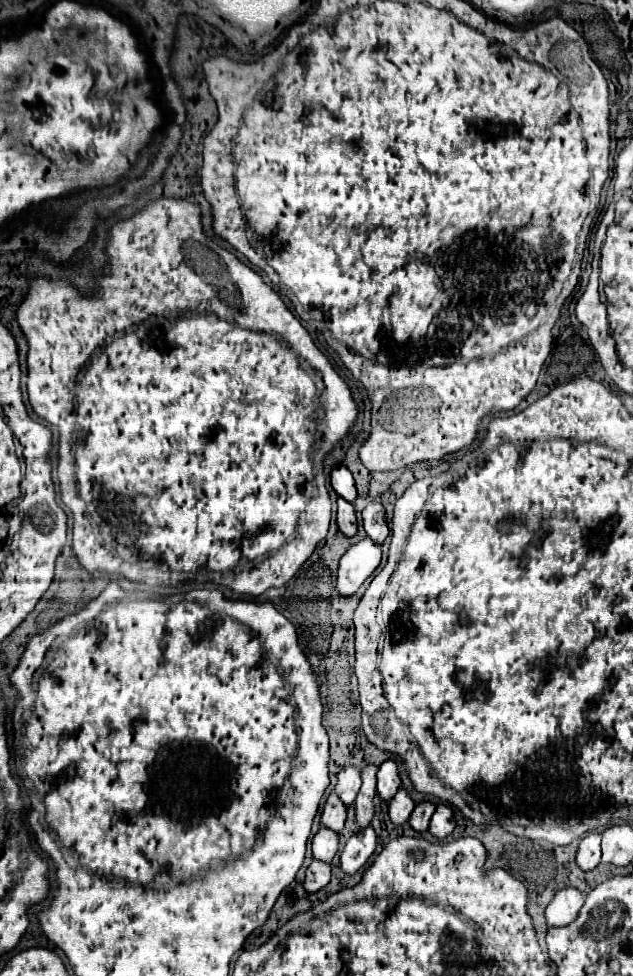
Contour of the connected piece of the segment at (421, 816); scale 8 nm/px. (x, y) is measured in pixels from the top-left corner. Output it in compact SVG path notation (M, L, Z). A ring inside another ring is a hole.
M422 801L422 803L418 803L418 805L414 807L414 811L412 811L412 815L410 815L410 821L408 821L408 823L412 825L412 829L416 829L416 831L426 831L434 809L436 809L436 805L434 805L432 801Z

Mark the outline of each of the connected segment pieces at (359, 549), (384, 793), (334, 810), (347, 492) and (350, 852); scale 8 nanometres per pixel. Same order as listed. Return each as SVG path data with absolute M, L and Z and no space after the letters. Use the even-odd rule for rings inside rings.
M364 537L360 543L350 545L340 559L336 589L340 595L354 595L358 587L374 573L382 559L382 545L374 545L370 537Z
M388 759L378 769L378 793L384 801L390 801L398 787L400 787L400 775L398 775L398 763L394 759Z
M332 791L330 797L326 799L326 805L322 809L322 817L320 817L322 825L332 829L332 831L342 831L344 821L346 821L346 805L342 805L340 797Z
M334 465L330 471L330 483L332 483L334 491L340 497L344 497L346 501L356 499L356 487L354 487L354 479L352 479L350 471L338 471L338 465Z
M366 827L352 835L342 851L340 867L344 873L356 873L374 853L376 849L376 831L372 827Z

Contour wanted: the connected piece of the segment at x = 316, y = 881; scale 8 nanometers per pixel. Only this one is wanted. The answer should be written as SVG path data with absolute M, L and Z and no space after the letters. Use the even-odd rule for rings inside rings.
M314 859L310 863L310 867L306 869L304 889L310 891L310 893L314 893L314 891L320 891L322 887L326 887L330 883L330 871L332 871L332 865L328 861Z

